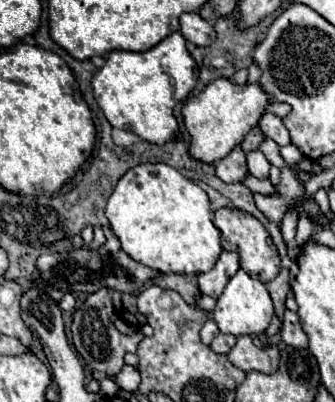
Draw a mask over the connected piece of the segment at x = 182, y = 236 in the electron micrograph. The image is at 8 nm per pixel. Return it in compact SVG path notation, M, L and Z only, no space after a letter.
M144 163L126 171L108 199L106 217L122 249L138 263L162 273L210 271L222 251L222 233L212 223L208 195L164 163Z

